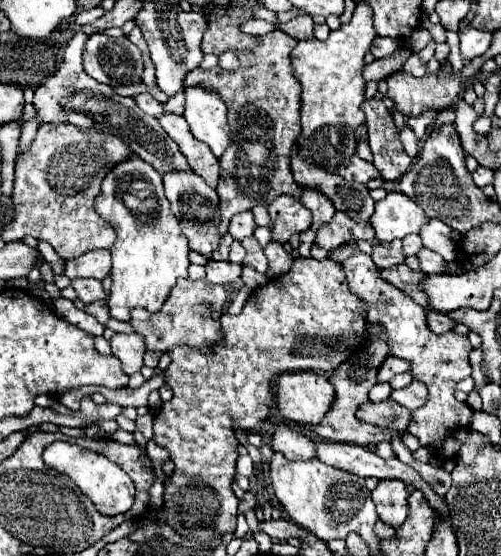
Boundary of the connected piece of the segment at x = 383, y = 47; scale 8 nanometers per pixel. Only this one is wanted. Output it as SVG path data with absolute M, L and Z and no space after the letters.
M376 37L370 51L372 51L372 55L374 55L376 59L382 59L382 57L392 55L398 47L400 47L400 43L398 43L396 39L390 39L390 37Z

